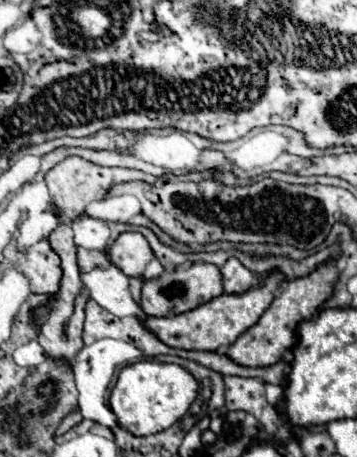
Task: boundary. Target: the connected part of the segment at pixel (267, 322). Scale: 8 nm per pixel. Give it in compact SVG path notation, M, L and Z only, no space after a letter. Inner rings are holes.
M328 263L324 267L318 267L306 279L296 279L296 281L290 281L288 285L284 285L284 291L280 291L276 295L276 299L264 311L260 321L254 327L250 327L244 335L240 335L236 339L236 343L232 343L228 347L226 355L230 355L230 359L234 359L234 363L244 365L244 367L272 367L272 365L276 365L282 359L282 355L286 351L294 349L294 343L298 343L300 321L312 319L316 315L318 307L326 299L330 299L332 285L336 279L338 279L336 263Z

